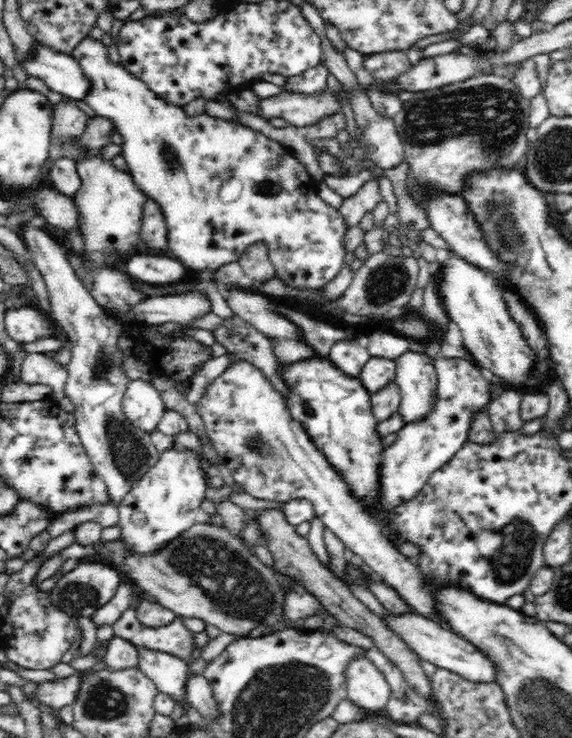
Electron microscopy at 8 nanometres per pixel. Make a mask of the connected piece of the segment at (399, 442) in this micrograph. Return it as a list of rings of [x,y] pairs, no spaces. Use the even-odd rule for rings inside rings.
[[[436,358],[433,362],[437,376],[435,387],[435,407],[424,421],[404,425],[398,430],[398,438],[383,453],[382,496],[386,507],[397,507],[412,500],[427,486],[430,475],[445,466],[457,455],[469,440],[471,425],[474,424],[474,412],[488,407],[490,382],[484,378],[482,367],[472,364],[464,358]]]

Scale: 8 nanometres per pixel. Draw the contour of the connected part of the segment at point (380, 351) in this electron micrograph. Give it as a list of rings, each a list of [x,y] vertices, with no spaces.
[[[376,332],[364,337],[370,356],[396,360],[406,351],[425,352],[426,342],[406,340],[406,337],[394,336],[393,333]]]

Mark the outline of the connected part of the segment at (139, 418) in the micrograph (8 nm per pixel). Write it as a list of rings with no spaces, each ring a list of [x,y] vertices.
[[[130,380],[123,394],[122,410],[132,425],[152,434],[166,410],[160,392],[150,381]]]

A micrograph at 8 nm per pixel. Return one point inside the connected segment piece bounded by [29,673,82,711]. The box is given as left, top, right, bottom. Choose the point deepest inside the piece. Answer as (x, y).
(57, 693)

